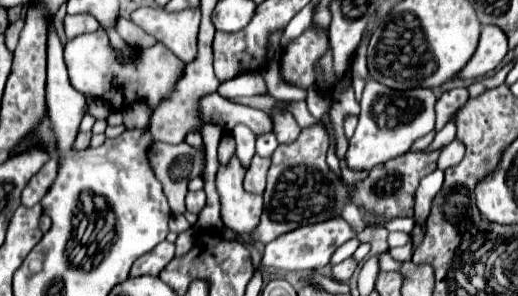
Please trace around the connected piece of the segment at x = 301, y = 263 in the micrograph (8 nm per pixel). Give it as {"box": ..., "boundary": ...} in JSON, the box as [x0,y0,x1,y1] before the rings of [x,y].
{"box":[262,219,354,271],"boundary":[[[328,219],[322,223],[314,223],[314,225],[304,225],[304,227],[288,231],[286,235],[280,235],[278,239],[266,243],[262,265],[282,269],[282,271],[304,271],[304,269],[316,271],[316,269],[326,267],[330,263],[330,255],[334,253],[334,249],[352,237],[354,233],[344,219]]]}

